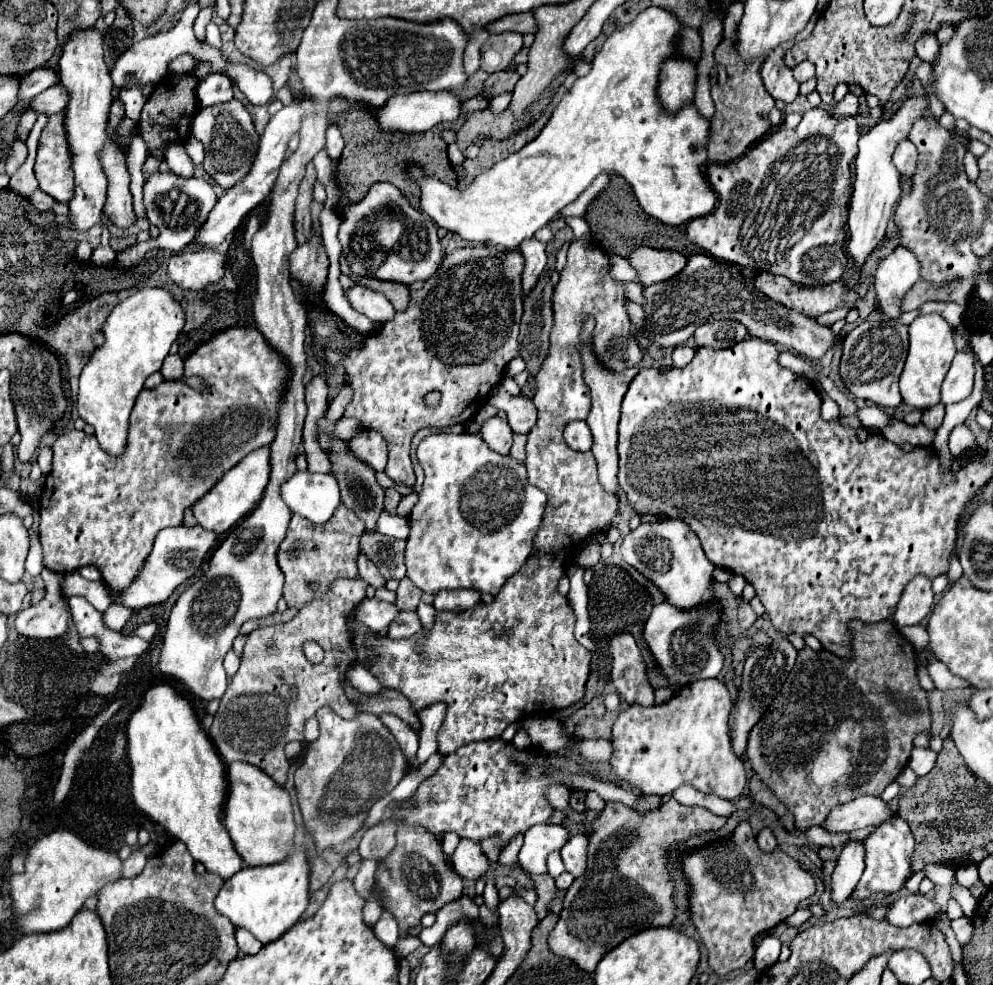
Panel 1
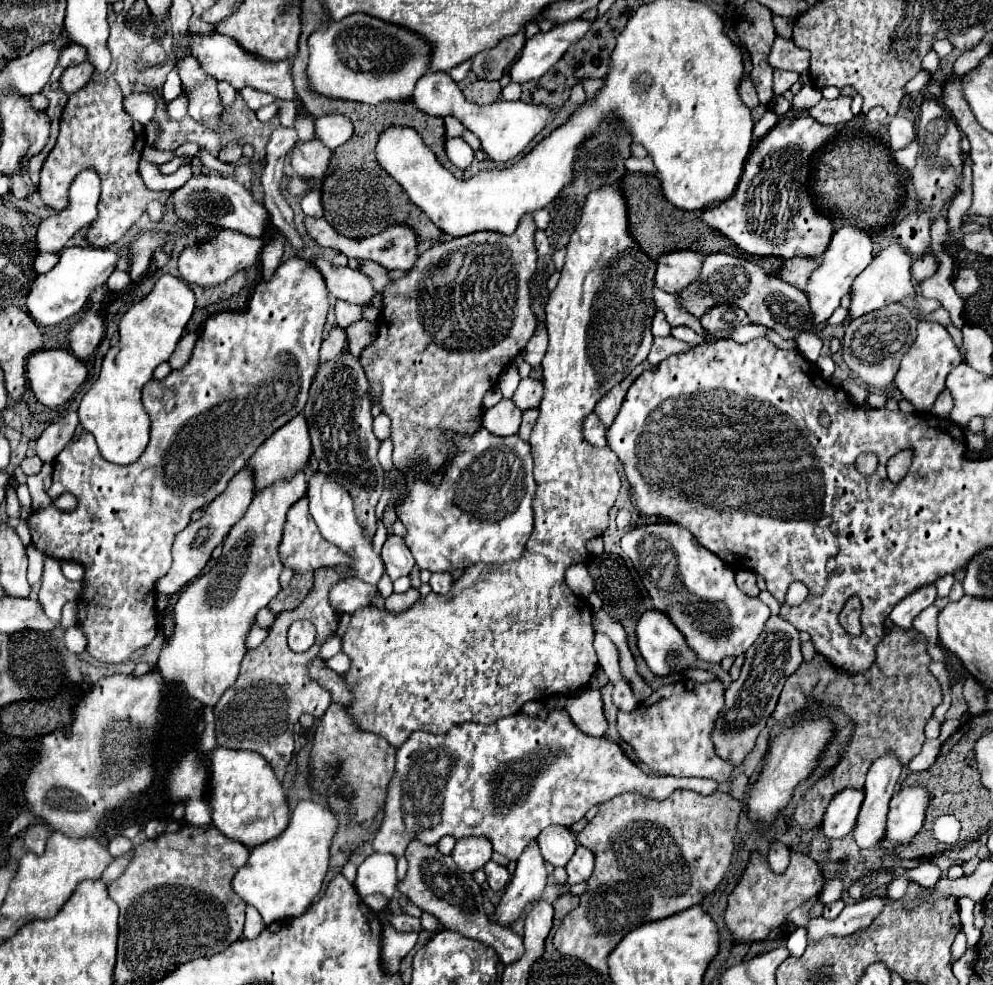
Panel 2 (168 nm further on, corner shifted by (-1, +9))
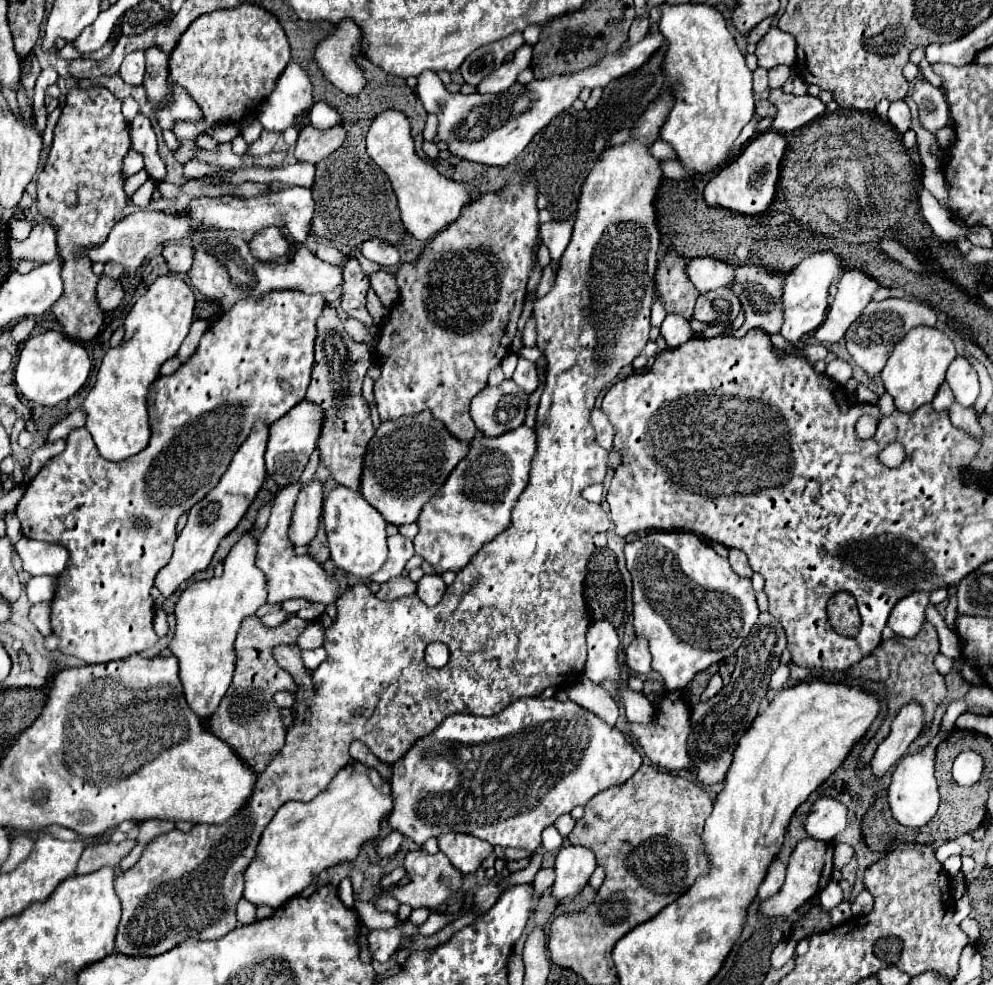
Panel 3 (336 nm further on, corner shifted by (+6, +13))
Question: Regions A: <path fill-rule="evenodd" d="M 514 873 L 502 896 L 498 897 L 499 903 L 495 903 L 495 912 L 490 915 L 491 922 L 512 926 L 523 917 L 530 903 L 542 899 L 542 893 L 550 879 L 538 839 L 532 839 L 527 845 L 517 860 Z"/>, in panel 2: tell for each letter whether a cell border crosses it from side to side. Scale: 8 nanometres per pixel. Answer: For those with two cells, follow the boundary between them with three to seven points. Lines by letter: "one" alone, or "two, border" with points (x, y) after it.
A: one

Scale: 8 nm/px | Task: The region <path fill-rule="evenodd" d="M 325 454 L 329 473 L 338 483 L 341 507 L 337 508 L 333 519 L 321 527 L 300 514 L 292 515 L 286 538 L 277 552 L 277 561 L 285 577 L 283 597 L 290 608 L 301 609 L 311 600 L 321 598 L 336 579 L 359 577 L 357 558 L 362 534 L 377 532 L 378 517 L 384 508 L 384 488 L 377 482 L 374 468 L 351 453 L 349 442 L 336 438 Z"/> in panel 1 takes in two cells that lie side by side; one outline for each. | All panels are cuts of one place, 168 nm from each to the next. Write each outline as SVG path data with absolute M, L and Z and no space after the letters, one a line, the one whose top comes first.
M336 438L325 452L329 461L329 473L338 483L341 495L341 505L349 508L365 524L366 533L377 532L378 517L381 516L384 508L384 488L377 482L374 468L367 462L358 459L351 449L349 442Z
M343 505L337 508L333 519L321 527L312 524L300 514L293 514L286 538L277 552L277 561L285 577L283 597L288 607L301 609L311 600L321 598L336 579L359 577L357 558L364 532L363 520Z

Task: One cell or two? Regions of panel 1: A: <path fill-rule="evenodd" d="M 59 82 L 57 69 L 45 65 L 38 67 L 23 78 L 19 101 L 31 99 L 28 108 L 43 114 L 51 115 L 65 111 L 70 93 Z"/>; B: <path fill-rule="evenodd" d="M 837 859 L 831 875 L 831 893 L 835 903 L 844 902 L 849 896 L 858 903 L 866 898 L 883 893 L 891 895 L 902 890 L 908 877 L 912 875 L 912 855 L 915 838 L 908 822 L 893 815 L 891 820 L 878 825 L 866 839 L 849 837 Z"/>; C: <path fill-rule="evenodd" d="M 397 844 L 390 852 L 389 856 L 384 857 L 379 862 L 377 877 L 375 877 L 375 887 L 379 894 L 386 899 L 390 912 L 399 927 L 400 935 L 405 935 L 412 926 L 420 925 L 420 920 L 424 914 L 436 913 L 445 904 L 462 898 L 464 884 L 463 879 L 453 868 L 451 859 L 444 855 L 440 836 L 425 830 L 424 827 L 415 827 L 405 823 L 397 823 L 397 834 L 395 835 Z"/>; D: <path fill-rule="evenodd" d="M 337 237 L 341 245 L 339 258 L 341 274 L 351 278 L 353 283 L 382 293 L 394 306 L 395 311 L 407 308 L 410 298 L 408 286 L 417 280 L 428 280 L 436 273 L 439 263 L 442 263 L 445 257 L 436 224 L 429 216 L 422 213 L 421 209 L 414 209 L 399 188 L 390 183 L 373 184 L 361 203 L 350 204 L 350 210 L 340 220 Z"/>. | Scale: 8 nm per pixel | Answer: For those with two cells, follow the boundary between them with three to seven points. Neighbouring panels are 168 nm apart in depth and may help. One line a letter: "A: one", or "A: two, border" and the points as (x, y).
A: two, border (58, 83), (48, 87), (31, 99)
B: two, border (864, 839), (864, 869), (851, 895)
C: one
D: two, border (342, 254), (347, 264), (357, 274), (398, 281), (408, 285)

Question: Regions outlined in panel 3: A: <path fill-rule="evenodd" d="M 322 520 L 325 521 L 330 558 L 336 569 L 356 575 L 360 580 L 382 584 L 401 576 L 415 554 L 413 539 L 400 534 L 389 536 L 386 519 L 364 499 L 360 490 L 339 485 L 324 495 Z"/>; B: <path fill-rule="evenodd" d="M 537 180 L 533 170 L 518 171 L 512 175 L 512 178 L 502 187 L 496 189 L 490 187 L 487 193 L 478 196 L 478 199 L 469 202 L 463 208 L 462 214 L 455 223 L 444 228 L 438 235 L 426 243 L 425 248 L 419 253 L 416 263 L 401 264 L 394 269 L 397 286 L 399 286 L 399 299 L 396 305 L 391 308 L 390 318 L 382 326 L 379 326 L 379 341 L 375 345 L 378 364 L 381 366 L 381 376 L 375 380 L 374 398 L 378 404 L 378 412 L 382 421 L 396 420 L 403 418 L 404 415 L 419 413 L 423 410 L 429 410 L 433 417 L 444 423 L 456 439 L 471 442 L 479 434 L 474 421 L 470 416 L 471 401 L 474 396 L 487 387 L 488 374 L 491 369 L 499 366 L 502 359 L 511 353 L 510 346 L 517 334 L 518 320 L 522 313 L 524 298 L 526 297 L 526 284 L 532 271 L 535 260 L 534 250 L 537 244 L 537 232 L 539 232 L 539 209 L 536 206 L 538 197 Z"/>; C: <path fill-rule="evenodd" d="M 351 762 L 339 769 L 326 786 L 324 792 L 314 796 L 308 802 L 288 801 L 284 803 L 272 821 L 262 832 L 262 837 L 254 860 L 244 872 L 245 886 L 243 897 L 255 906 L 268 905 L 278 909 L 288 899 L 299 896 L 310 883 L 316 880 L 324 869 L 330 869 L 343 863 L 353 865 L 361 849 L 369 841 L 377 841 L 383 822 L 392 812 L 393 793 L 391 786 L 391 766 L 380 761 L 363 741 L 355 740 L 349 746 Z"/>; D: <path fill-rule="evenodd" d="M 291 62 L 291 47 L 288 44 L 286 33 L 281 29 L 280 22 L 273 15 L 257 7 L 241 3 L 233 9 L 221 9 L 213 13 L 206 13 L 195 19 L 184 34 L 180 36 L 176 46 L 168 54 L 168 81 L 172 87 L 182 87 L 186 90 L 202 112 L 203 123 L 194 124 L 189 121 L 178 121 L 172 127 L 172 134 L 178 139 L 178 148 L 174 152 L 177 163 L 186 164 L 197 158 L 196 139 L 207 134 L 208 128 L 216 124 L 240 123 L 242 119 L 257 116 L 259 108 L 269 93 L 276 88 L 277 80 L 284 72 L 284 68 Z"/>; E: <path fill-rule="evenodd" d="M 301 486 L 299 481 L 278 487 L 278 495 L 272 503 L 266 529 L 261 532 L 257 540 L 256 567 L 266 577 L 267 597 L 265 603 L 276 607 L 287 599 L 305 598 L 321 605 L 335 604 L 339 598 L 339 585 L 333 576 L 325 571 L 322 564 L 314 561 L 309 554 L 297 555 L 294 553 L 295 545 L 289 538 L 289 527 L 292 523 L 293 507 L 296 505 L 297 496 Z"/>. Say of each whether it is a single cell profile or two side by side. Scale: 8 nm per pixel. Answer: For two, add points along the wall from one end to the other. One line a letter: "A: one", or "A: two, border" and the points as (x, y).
A: two, border (389, 536), (386, 539), (388, 550), (386, 558), (370, 576), (370, 580)
B: one
C: two, border (351, 760), (357, 760), (365, 765), (374, 767), (383, 776), (389, 778)
D: one
E: one

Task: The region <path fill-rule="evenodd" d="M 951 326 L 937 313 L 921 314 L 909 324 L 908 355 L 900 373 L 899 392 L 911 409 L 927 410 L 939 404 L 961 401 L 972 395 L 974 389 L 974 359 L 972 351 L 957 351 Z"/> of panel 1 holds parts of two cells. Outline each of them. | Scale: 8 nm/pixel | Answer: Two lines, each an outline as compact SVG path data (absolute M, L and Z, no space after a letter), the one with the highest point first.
M937 313L921 314L909 324L908 355L900 373L899 392L911 409L927 410L941 401L944 377L957 353L951 326Z
M957 351L944 377L941 387L941 401L945 405L961 401L972 395L974 389L974 359L972 351Z

